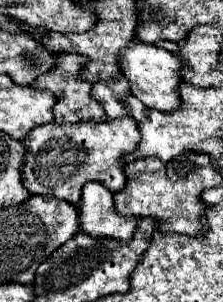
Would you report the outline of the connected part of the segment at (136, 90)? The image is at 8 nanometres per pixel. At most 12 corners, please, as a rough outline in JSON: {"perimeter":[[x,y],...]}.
{"perimeter":[[131,42],[119,66],[147,108],[181,108],[183,64],[155,44]]}

